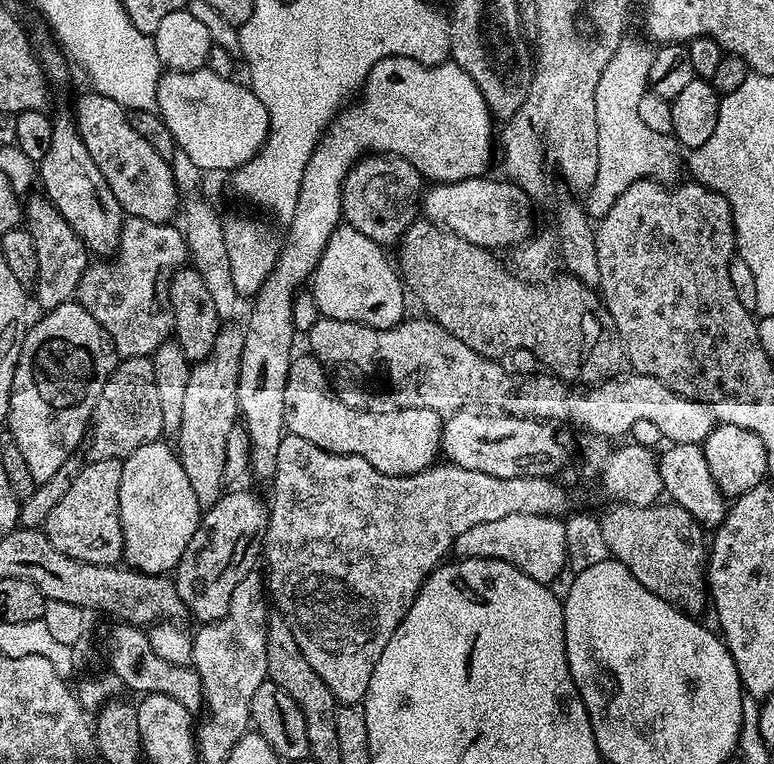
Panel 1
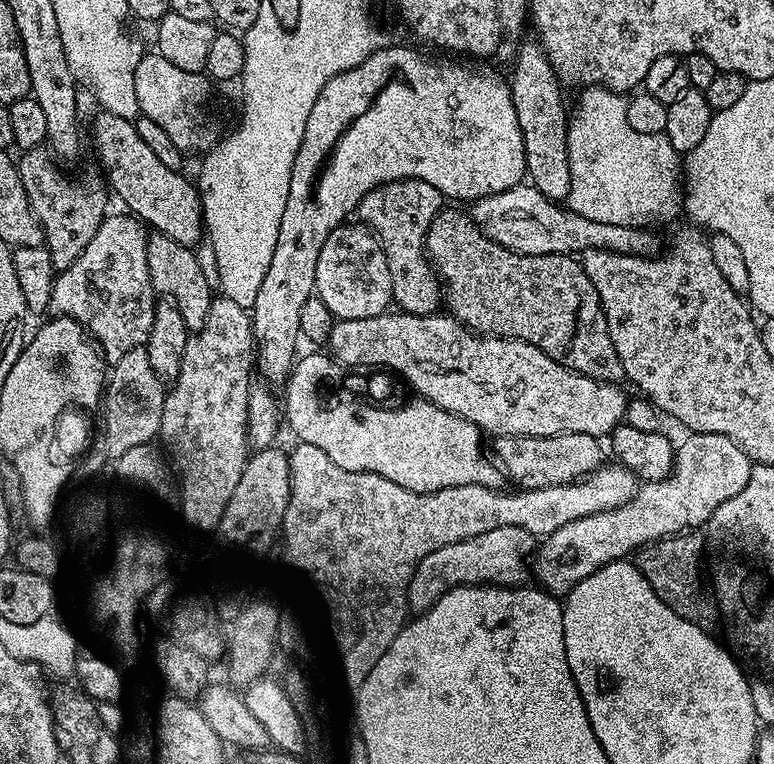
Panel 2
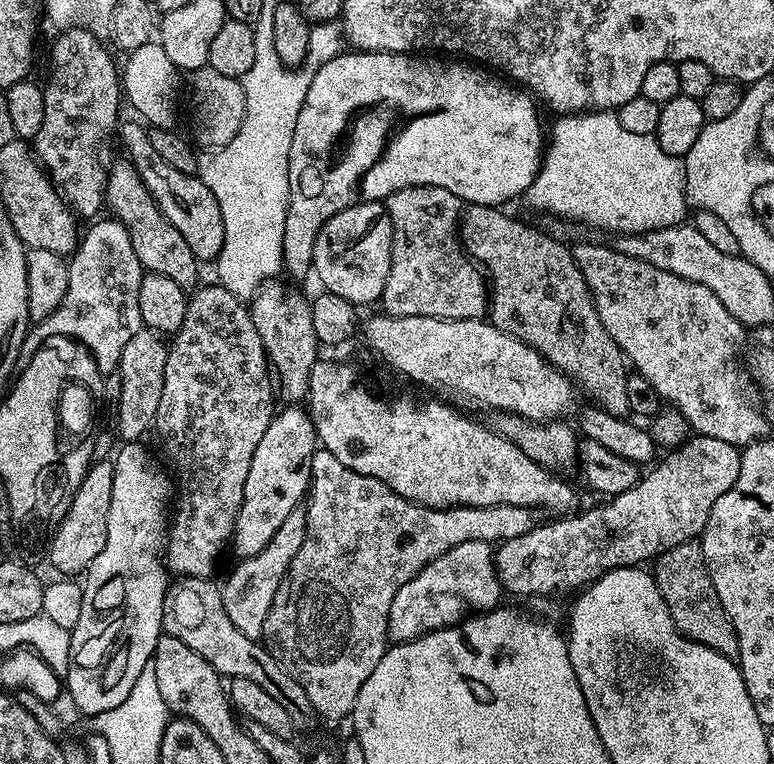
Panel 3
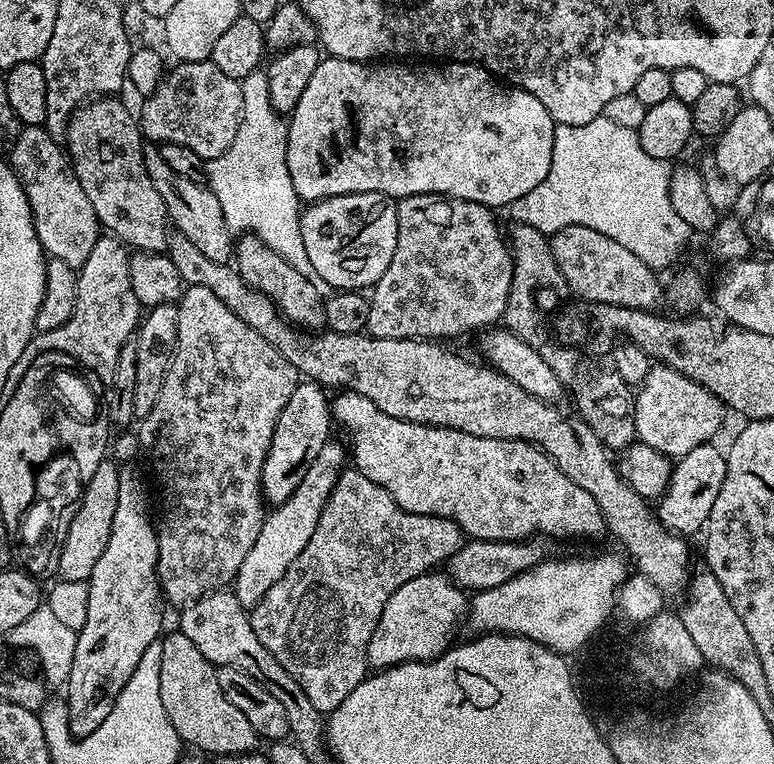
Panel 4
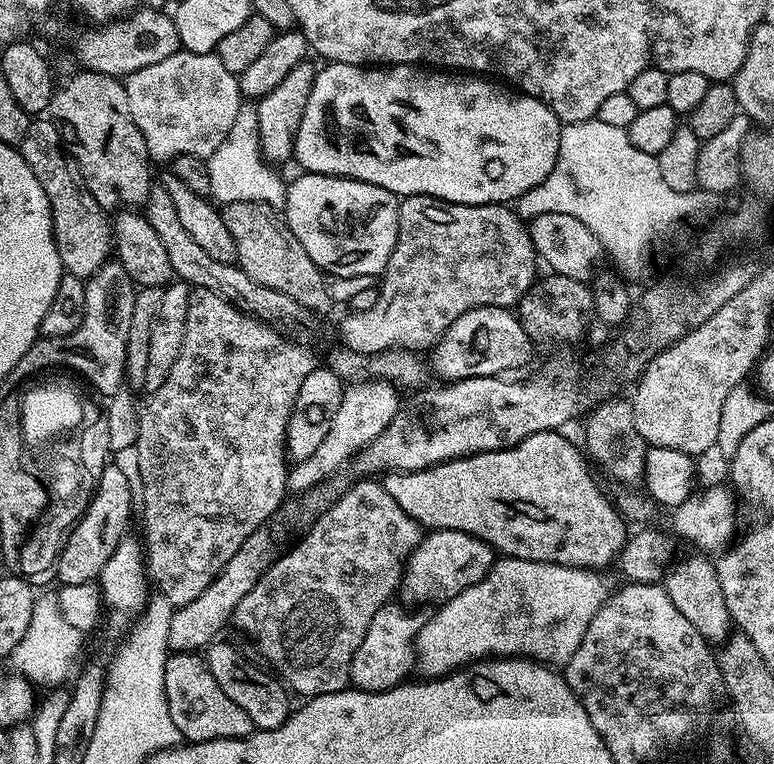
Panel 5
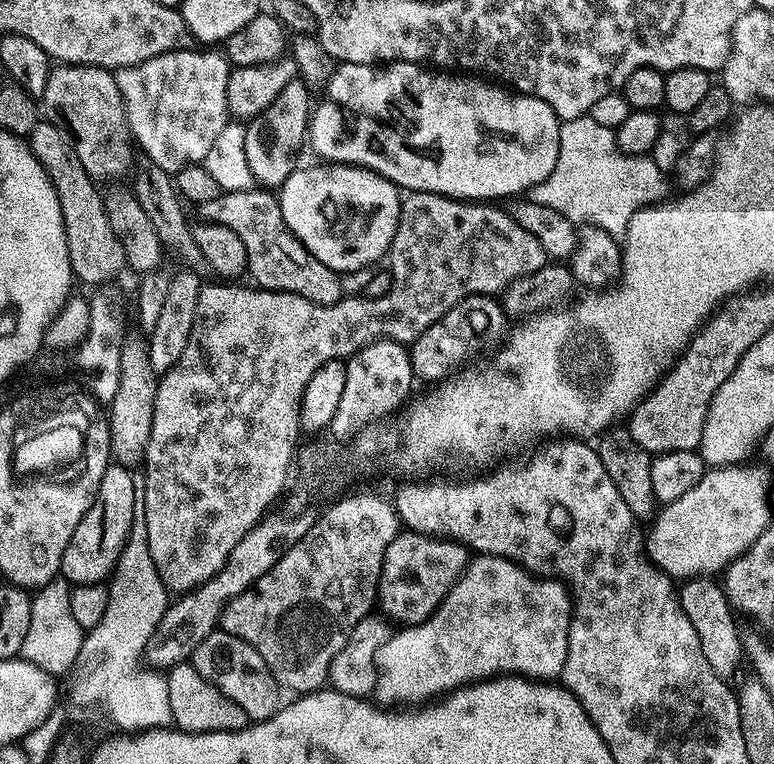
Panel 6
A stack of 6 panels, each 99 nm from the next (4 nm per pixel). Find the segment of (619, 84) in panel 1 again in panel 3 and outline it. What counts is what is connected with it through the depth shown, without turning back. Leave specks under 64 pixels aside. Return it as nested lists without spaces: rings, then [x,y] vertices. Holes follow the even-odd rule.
[[[612,110],[560,114],[555,119],[556,125],[550,128],[550,139],[546,144],[540,171],[526,193],[530,207],[560,216],[556,218],[564,222],[609,228],[612,234],[649,232],[685,223],[684,211],[689,211],[690,205],[684,195],[686,178],[683,159],[666,154],[662,146],[658,146],[655,136],[625,130]]]

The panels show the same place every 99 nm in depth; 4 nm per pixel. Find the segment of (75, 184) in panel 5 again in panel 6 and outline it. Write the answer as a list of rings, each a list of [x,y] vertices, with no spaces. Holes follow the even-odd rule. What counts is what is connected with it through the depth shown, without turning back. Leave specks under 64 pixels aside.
[[[41,119],[27,137],[32,152],[42,162],[54,190],[58,194],[58,206],[62,206],[62,222],[66,230],[66,246],[70,250],[72,275],[84,284],[104,284],[120,271],[125,271],[122,242],[110,230],[110,218],[106,218],[104,197],[97,181],[86,174],[78,154],[74,150],[72,136],[66,130]]]

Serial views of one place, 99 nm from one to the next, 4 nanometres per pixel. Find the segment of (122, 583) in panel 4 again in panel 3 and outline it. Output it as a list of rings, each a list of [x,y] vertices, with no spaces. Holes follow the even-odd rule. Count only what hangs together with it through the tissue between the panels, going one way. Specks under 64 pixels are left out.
[[[124,442],[115,449],[112,460],[114,491],[110,494],[106,546],[102,546],[102,554],[98,554],[88,571],[83,573],[82,611],[78,617],[78,626],[70,629],[72,659],[68,661],[66,691],[72,696],[72,702],[77,704],[81,717],[95,718],[114,707],[121,699],[122,692],[121,689],[112,688],[112,684],[121,684],[124,692],[129,692],[134,687],[134,682],[138,682],[138,674],[142,674],[142,670],[151,661],[158,646],[158,638],[164,632],[162,610],[164,599],[170,591],[170,573],[166,567],[166,541],[170,527],[170,476],[162,467],[161,461],[155,455],[152,457],[142,445],[140,442]]]

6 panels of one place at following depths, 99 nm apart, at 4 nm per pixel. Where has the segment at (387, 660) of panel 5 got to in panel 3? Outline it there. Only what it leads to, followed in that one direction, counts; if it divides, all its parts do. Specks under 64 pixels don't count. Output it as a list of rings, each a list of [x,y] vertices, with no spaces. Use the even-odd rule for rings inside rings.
[[[479,540],[478,542],[462,542],[454,550],[442,554],[442,558],[434,558],[406,586],[394,594],[394,602],[390,604],[390,618],[388,619],[388,639],[397,644],[405,644],[408,640],[417,640],[439,628],[448,628],[452,624],[459,624],[469,615],[490,612],[501,603],[502,589],[500,579],[496,573],[496,557],[492,544]]]

